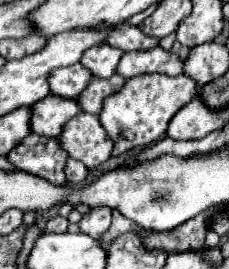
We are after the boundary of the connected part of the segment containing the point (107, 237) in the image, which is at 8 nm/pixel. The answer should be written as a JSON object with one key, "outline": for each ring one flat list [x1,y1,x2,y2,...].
{"outline":[[114,210,112,212,112,226,108,228,108,232,104,232,104,236,102,236,102,246,108,250,110,248,110,242,114,240,114,238,118,238,120,234,124,234,124,232,134,232,134,234,140,234,144,228,140,228,138,224,134,224,132,220,128,220,128,218,124,218,118,210]]}

